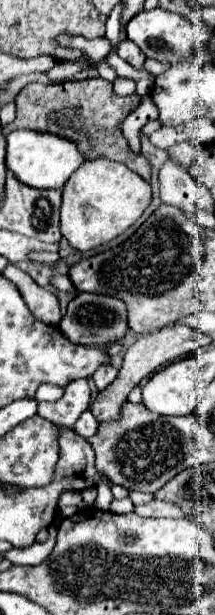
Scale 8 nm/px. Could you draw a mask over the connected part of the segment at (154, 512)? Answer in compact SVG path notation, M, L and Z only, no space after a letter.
M150 501L150 503L144 503L144 505L134 505L134 513L140 515L140 517L186 517L176 505L172 503L164 503L164 501Z

